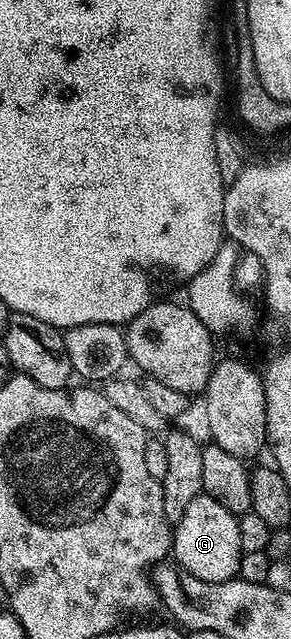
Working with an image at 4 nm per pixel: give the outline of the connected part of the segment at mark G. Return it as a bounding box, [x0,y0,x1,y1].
[171,492,242,582]

